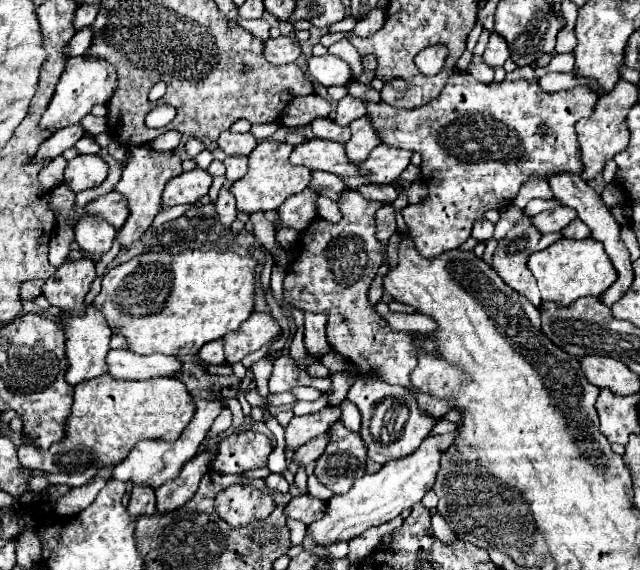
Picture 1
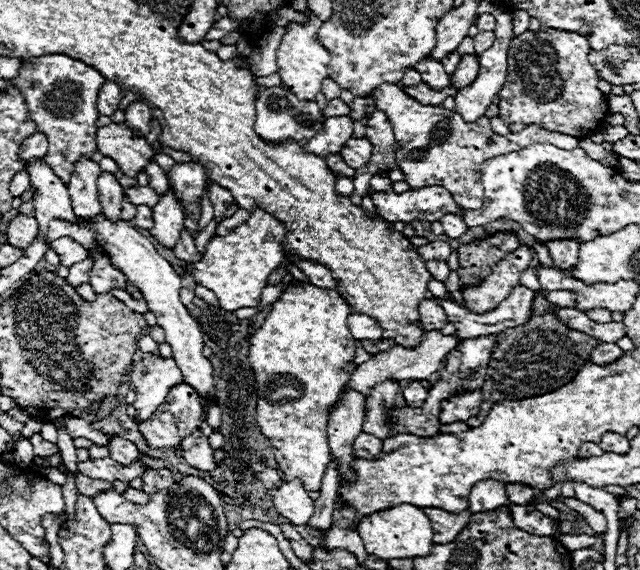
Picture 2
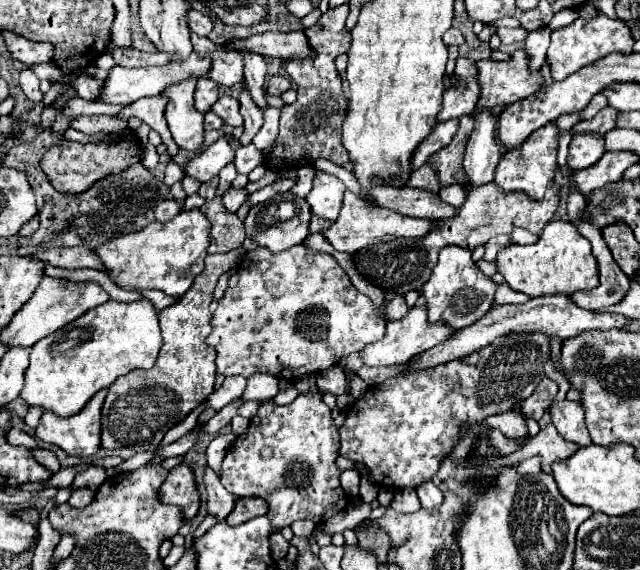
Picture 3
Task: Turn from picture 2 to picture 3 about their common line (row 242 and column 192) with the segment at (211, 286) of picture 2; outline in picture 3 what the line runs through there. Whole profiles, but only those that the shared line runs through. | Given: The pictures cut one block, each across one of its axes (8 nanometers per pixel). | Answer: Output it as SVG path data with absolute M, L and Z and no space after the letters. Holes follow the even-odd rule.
M200 208L182 210L168 222L152 222L144 230L120 236L104 244L96 254L110 270L110 278L124 290L162 290L170 296L182 296L204 270L204 258L210 246L210 220Z

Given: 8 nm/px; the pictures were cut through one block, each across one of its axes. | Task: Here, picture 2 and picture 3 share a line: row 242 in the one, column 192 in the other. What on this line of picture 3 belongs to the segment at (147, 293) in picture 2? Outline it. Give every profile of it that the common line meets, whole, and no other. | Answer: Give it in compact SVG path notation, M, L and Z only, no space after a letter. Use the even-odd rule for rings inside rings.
M186 80L184 84L164 90L164 96L168 96L166 120L172 138L180 148L192 152L204 146L204 116L194 108L194 86L196 80Z

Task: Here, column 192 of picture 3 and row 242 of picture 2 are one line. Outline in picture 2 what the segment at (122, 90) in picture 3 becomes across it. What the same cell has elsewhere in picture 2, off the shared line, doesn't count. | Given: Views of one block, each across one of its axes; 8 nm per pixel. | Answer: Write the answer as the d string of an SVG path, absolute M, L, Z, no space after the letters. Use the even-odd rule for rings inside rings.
M62 236L56 242L52 242L50 248L56 250L56 254L60 256L60 264L66 266L66 268L70 268L72 264L82 262L86 258L86 250L78 242L68 238L68 236Z

